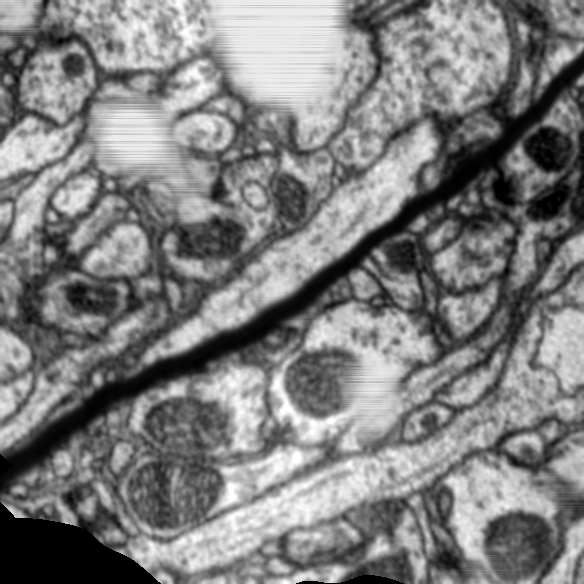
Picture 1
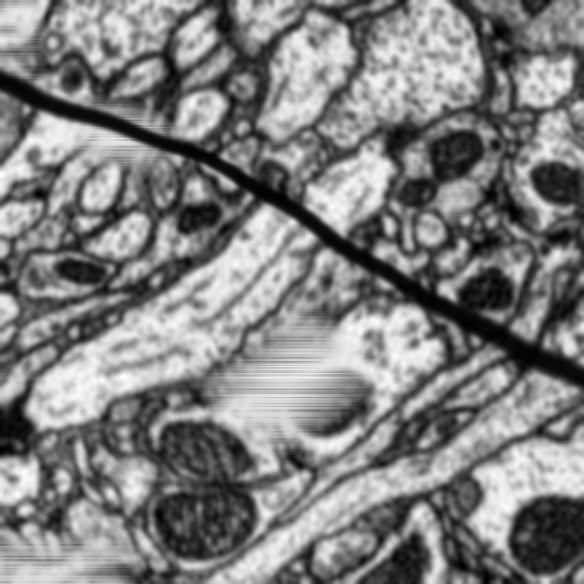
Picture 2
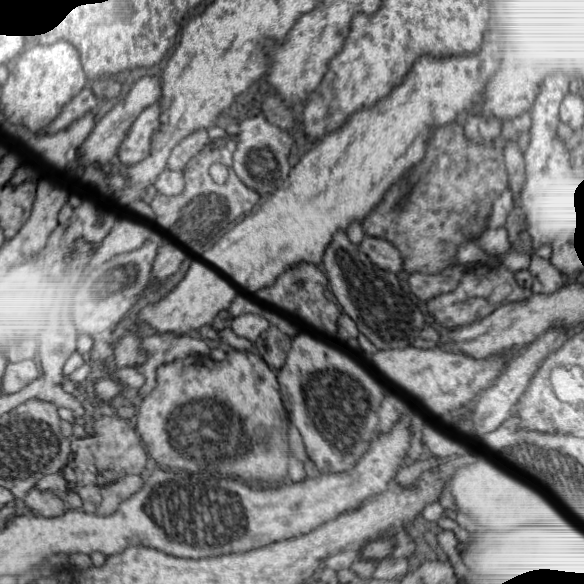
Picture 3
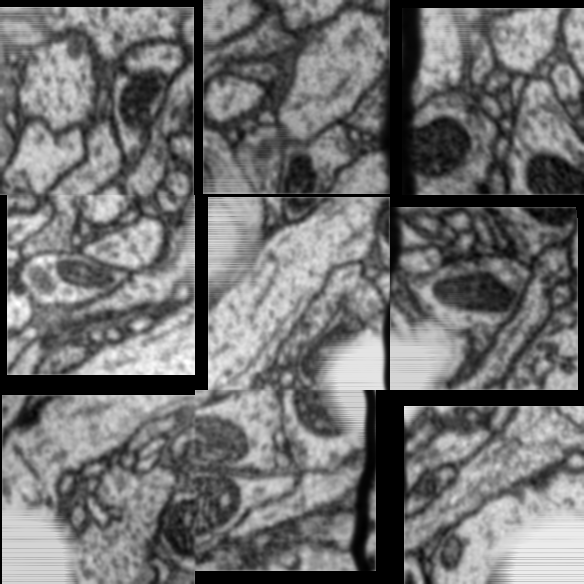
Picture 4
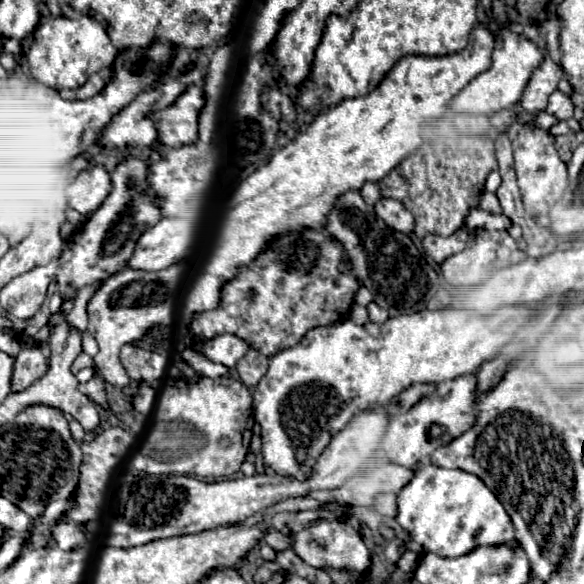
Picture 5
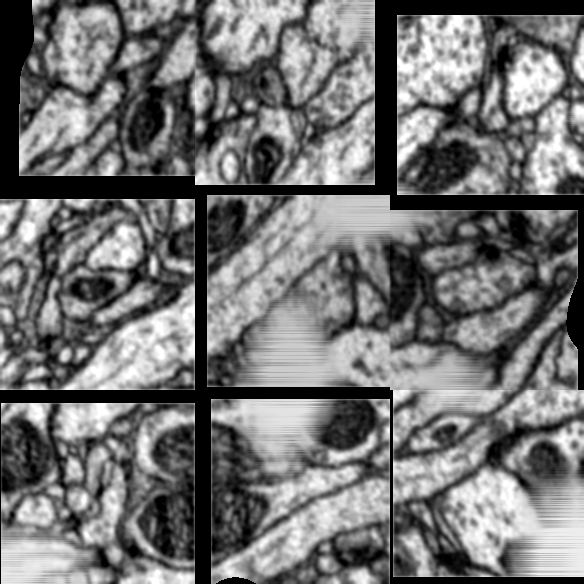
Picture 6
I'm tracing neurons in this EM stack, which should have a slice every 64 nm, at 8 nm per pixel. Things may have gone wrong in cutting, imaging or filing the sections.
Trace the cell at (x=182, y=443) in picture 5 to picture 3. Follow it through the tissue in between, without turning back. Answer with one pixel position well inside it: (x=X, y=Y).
(x=241, y=416)

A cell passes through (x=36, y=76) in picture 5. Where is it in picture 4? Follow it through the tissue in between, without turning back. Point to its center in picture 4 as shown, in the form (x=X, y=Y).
(x=61, y=82)

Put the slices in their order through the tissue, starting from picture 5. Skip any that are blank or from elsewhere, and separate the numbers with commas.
5, 3, 6, 1, 2, 4

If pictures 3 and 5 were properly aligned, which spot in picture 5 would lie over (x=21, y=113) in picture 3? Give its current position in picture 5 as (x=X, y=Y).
(x=48, y=80)

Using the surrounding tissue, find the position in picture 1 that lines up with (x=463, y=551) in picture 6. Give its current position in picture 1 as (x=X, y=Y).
(x=451, y=541)

